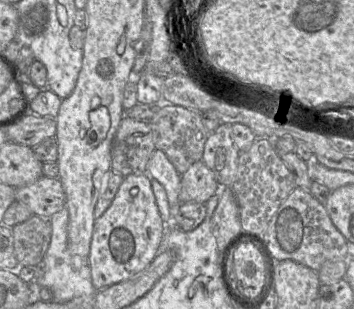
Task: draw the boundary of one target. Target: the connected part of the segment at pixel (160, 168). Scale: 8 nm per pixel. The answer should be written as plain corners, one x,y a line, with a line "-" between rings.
156,149
147,165
147,174
164,187
171,208
171,216
176,214
179,205
181,175
177,172
166,154

